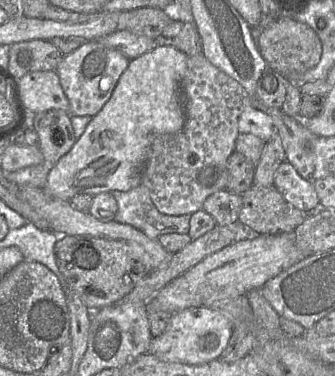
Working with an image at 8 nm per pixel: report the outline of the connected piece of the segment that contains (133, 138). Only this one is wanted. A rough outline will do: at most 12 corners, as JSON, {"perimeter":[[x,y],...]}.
{"perimeter":[[189,56],[131,59],[46,191],[129,191],[186,121]]}

